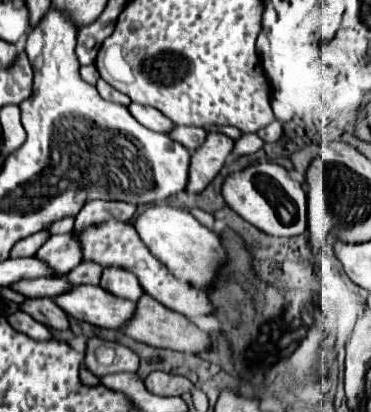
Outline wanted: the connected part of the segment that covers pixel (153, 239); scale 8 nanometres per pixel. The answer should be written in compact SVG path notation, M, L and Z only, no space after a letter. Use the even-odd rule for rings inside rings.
M150 203L136 217L134 227L150 253L158 257L168 269L172 269L178 279L188 281L194 287L208 287L208 283L214 279L216 269L224 261L224 247L220 243L220 237L204 227L198 219L194 219L186 209L166 203Z

